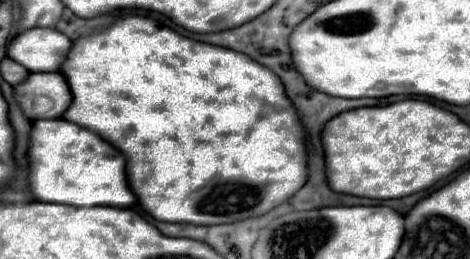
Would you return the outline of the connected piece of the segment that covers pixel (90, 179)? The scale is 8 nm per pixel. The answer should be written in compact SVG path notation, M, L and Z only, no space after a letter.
M41 119L31 127L31 191L37 201L63 203L73 207L133 207L135 195L127 187L127 159L121 151L115 151L111 143L95 135L93 131L79 127L67 119Z

